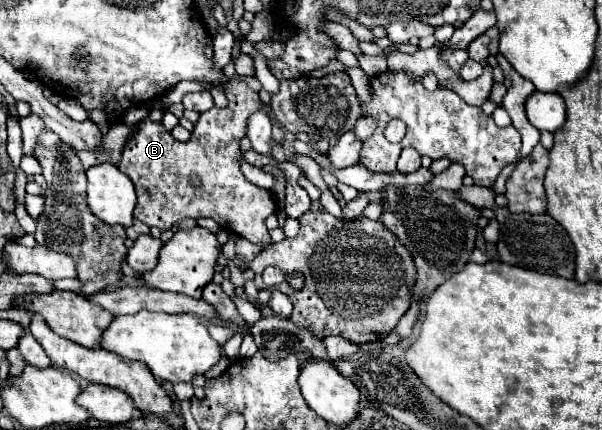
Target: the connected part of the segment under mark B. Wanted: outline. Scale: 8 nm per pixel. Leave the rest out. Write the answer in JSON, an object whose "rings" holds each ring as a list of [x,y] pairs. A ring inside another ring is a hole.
{"rings":[[[230,79],[226,83],[226,97],[228,97],[226,107],[222,107],[222,109],[212,107],[212,109],[200,113],[200,119],[192,131],[192,137],[186,143],[178,143],[162,127],[162,123],[154,123],[150,119],[140,121],[136,125],[132,137],[128,137],[128,141],[122,149],[122,159],[120,159],[118,169],[124,171],[124,175],[128,175],[136,187],[138,203],[134,209],[134,217],[138,221],[166,231],[184,217],[194,217],[194,219],[212,217],[218,225],[222,225],[222,229],[234,231],[240,237],[248,239],[250,243],[256,243],[256,245],[262,245],[262,249],[268,249],[272,239],[268,235],[264,219],[274,213],[274,197],[270,191],[260,189],[260,187],[252,185],[250,181],[246,181],[246,177],[240,171],[240,159],[243,159],[240,140],[246,135],[246,119],[250,117],[250,113],[254,113],[254,109],[260,109],[262,101],[260,101],[258,93],[252,91],[248,87],[248,83],[244,83],[242,79]],[[192,177],[200,179],[198,187],[192,185]]]}

